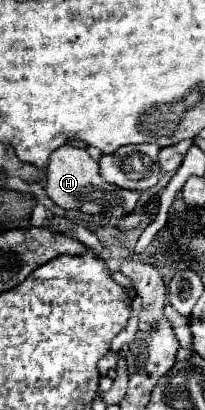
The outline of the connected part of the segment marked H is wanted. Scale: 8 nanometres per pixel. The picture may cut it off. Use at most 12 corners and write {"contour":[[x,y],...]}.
{"contour":[[64,144],[48,160],[46,192],[66,210],[136,208],[140,192],[100,176],[84,148]]}

